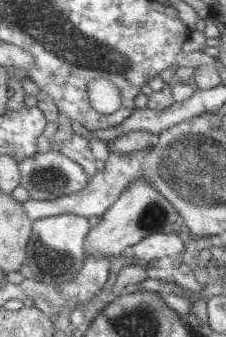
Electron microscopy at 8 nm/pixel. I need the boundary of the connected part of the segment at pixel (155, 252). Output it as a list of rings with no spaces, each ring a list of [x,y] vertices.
[[[167,230],[162,233],[147,235],[131,248],[132,255],[139,259],[143,265],[148,261],[152,261],[152,259],[176,257],[186,246],[176,234]]]

